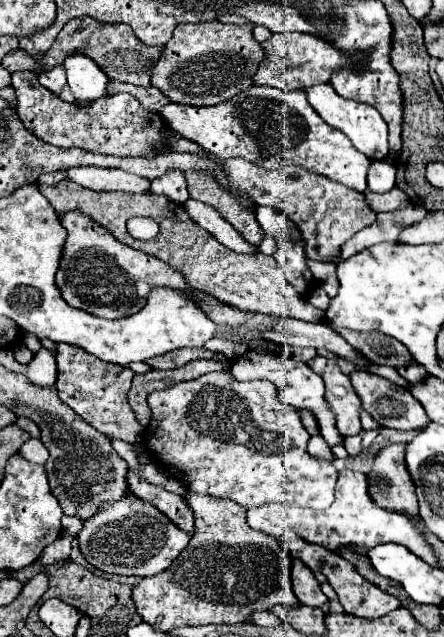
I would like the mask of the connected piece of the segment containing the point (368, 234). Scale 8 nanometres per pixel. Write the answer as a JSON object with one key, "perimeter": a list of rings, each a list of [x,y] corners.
{"perimeter":[[[413,204],[393,210],[393,212],[379,214],[371,226],[367,226],[365,230],[359,230],[353,238],[349,238],[349,242],[345,242],[345,246],[341,246],[341,262],[373,244],[397,242],[401,230],[423,220],[425,214],[427,214],[425,208],[419,208]]]}

